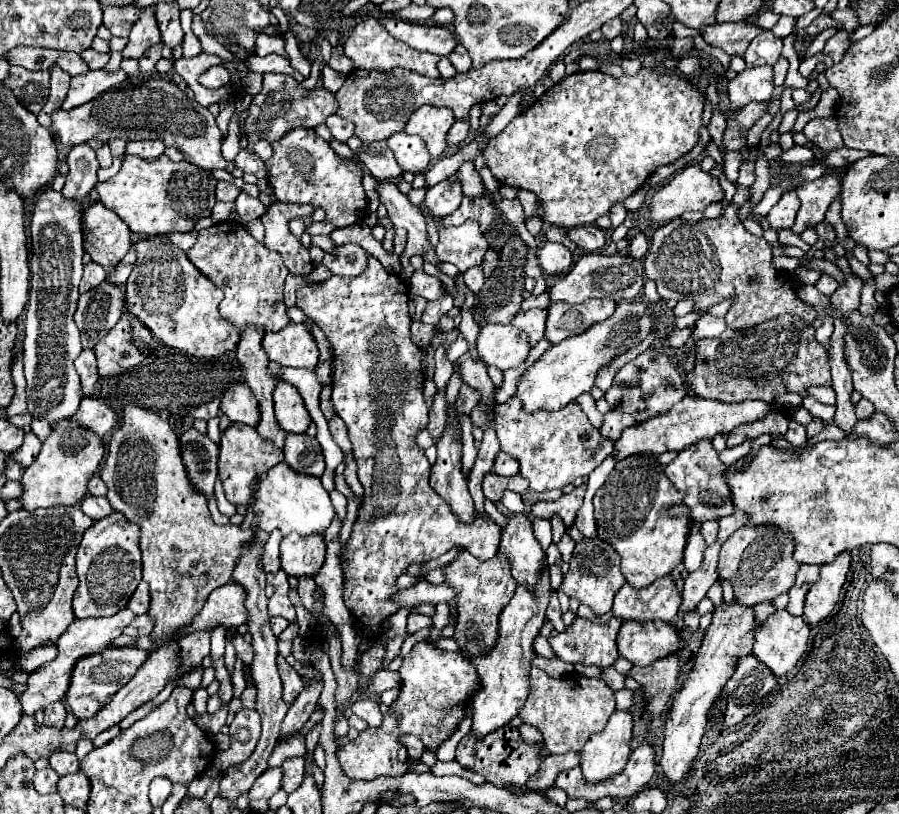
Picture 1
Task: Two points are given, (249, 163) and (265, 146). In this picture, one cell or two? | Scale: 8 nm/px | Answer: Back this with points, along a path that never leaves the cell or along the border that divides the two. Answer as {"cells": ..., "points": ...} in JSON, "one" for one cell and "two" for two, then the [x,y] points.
{"cells":"two","points":[[247,148],[251,153],[257,155],[266,163]]}

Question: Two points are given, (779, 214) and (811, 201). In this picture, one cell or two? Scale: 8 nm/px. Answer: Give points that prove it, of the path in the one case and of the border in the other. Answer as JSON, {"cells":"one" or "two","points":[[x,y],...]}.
{"cells":"two","points":[[791,229],[794,226],[795,218],[799,206],[801,205],[795,190]]}

